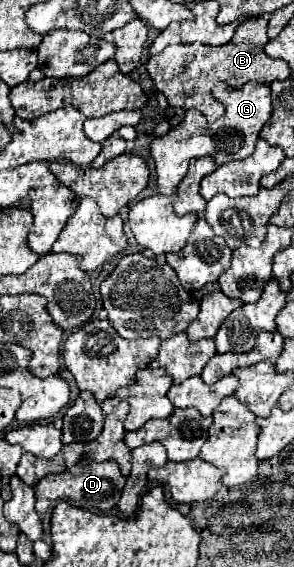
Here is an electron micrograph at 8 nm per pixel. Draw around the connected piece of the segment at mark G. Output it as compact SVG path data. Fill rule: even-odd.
M216 82L216 100L220 100L226 106L226 112L216 122L208 122L204 114L198 110L186 110L182 122L178 126L172 126L166 136L160 136L158 140L152 140L150 144L150 156L156 166L156 192L170 196L176 194L178 184L186 176L190 158L210 156L218 166L230 162L230 160L244 160L248 158L258 140L258 132L266 124L272 112L272 100L270 100L270 86L258 84L258 82L246 82L244 86L232 88L224 82Z

